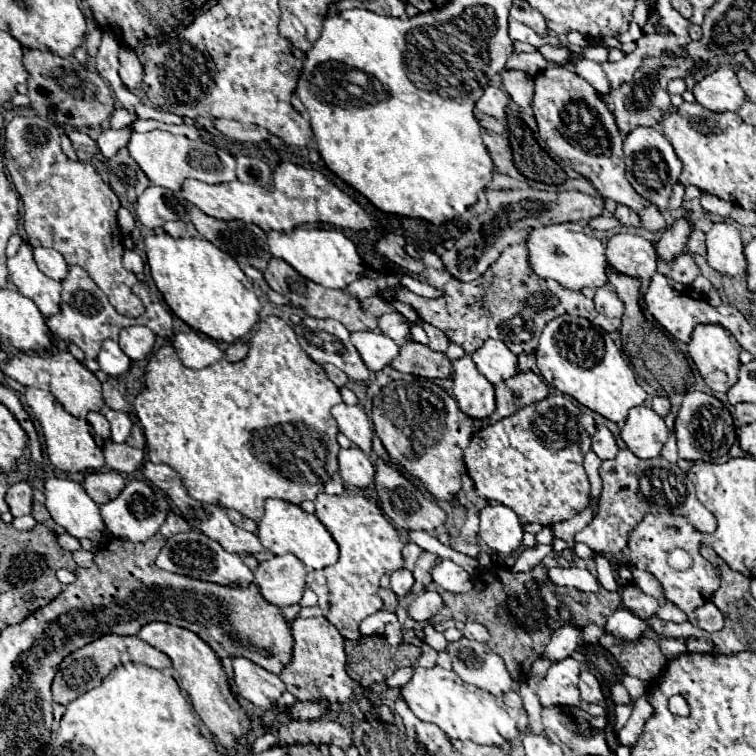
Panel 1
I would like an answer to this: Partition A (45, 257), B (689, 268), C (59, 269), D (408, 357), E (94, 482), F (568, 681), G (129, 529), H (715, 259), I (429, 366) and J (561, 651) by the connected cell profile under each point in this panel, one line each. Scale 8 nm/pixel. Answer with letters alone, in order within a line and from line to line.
A C
B
D I
E
F
G
H
J

